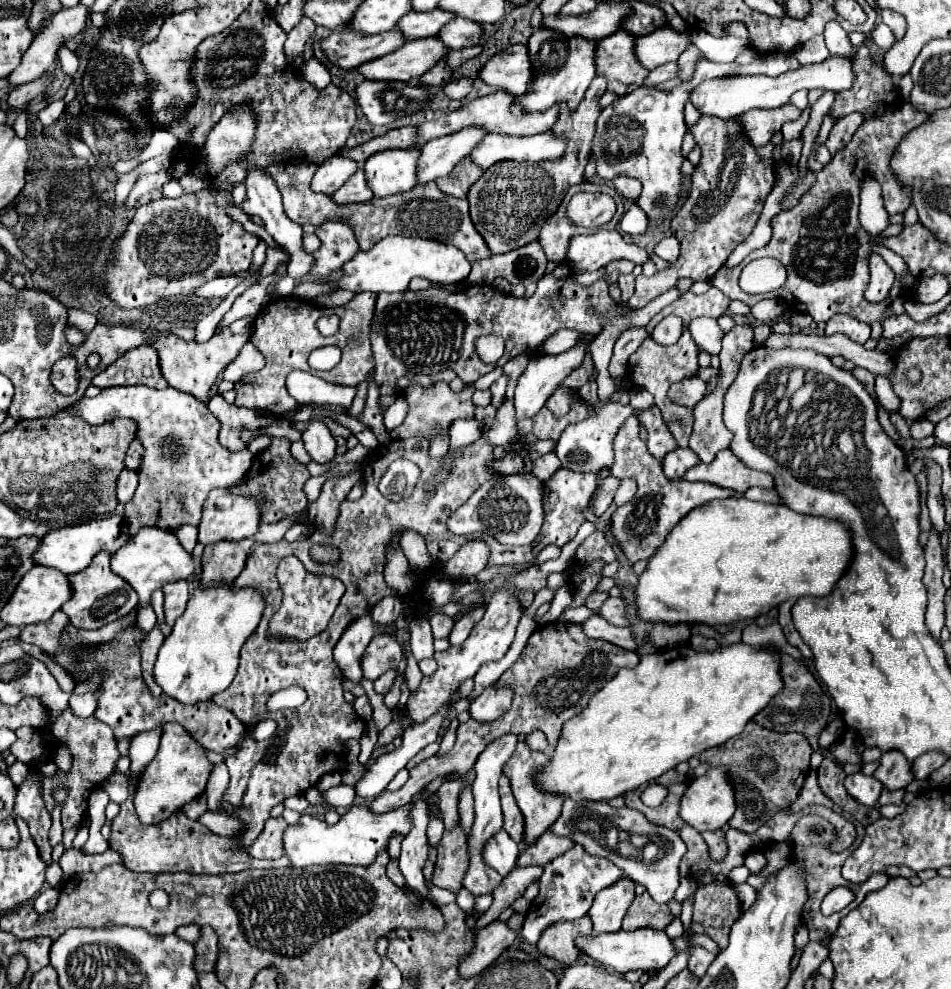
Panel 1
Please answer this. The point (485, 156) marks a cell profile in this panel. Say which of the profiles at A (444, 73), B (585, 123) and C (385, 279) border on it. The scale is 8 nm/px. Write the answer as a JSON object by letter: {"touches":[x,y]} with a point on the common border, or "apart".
{"A":"apart","B":{"touches":[535,161]},"C":"apart"}

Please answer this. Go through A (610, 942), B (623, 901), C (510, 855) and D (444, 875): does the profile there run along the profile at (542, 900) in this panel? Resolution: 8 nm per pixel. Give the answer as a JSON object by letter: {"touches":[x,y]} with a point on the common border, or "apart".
{"A":"apart","B":{"touches":[602,889]},"C":"apart","D":"apart"}

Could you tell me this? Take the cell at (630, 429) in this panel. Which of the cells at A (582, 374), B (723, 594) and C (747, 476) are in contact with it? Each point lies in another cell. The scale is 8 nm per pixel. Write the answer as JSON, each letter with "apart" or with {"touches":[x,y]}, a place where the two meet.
{"A":"apart","B":{"touches":[685,516]},"C":{"touches":[711,483]}}

